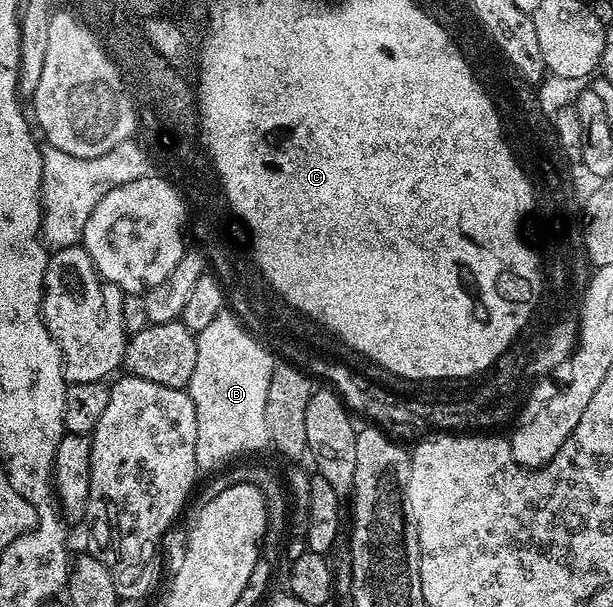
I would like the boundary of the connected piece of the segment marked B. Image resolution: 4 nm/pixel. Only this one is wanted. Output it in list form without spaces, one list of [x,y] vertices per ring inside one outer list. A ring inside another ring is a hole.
[[[229,310],[221,311],[202,332],[196,333],[195,370],[189,379],[187,391],[195,402],[195,458],[202,473],[220,469],[220,464],[232,456],[270,447],[265,415],[275,356],[251,333],[253,332]]]

